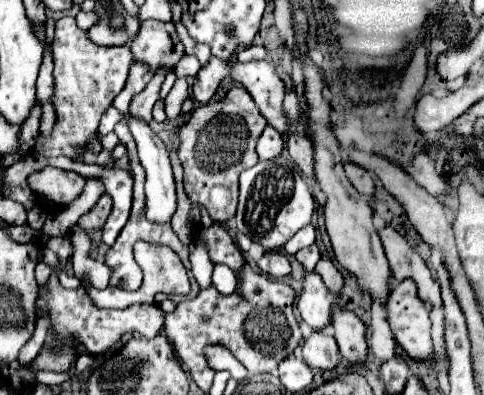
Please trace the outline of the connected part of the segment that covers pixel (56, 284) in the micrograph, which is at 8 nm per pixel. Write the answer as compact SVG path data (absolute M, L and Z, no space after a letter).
M55 268L49 278L49 292L41 290L41 296L37 298L37 308L39 310L47 308L51 314L51 322L55 326L55 332L59 336L79 338L89 354L105 354L121 340L123 334L139 332L143 338L155 338L163 326L163 312L159 312L159 306L155 308L155 306L147 306L147 304L137 304L127 310L97 308L83 288L77 288L77 290L63 288Z

